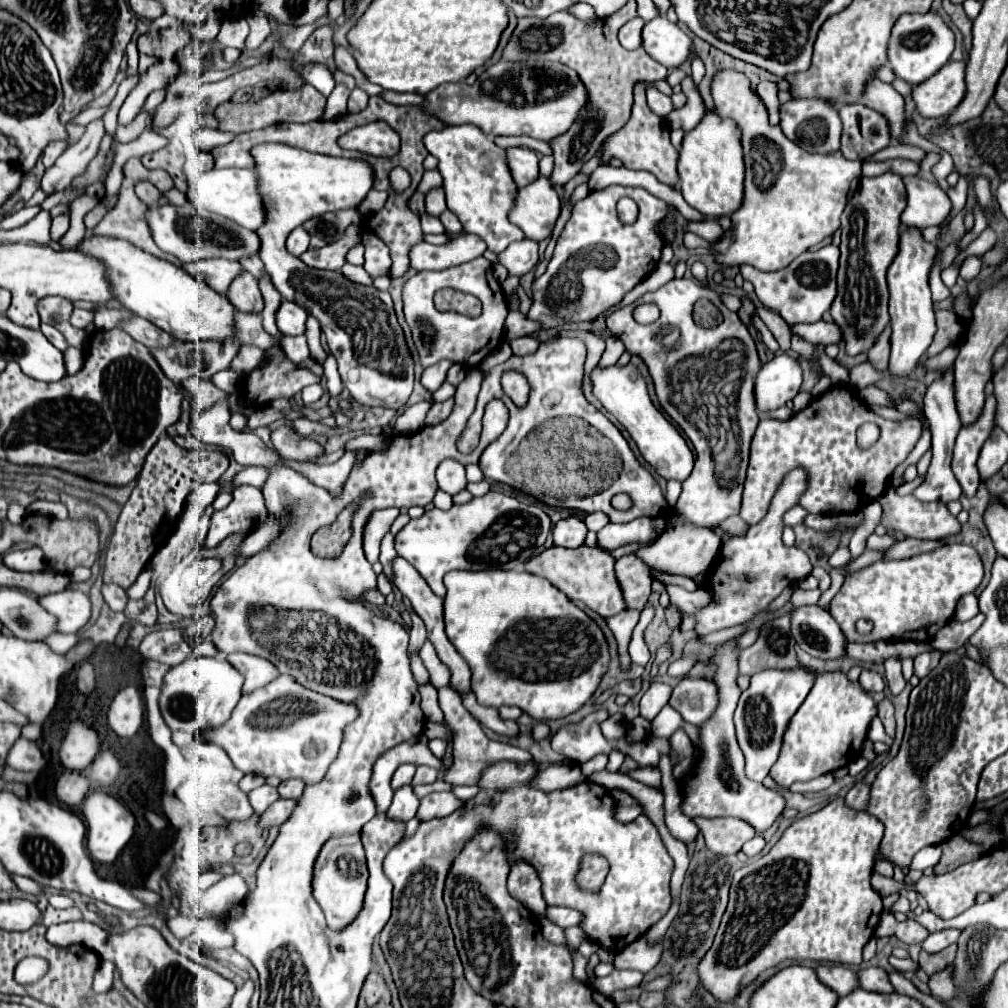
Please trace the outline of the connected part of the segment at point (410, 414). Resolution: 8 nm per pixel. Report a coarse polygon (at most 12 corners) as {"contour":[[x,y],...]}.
{"contour":[[433,401],[407,407],[397,417],[395,433],[408,434],[424,427]]}

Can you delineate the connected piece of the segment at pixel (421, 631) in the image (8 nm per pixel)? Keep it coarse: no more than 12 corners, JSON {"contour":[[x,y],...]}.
{"contour":[[402,597],[406,611],[412,619],[410,649],[416,651],[426,641],[426,627],[412,611],[410,601]]}

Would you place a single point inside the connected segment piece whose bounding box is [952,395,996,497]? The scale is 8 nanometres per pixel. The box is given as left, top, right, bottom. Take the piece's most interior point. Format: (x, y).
(970, 439)

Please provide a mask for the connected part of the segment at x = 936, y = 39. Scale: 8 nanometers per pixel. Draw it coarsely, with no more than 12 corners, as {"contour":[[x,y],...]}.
{"contour":[[936,13],[902,15],[888,59],[918,85],[944,67],[954,33]]}

